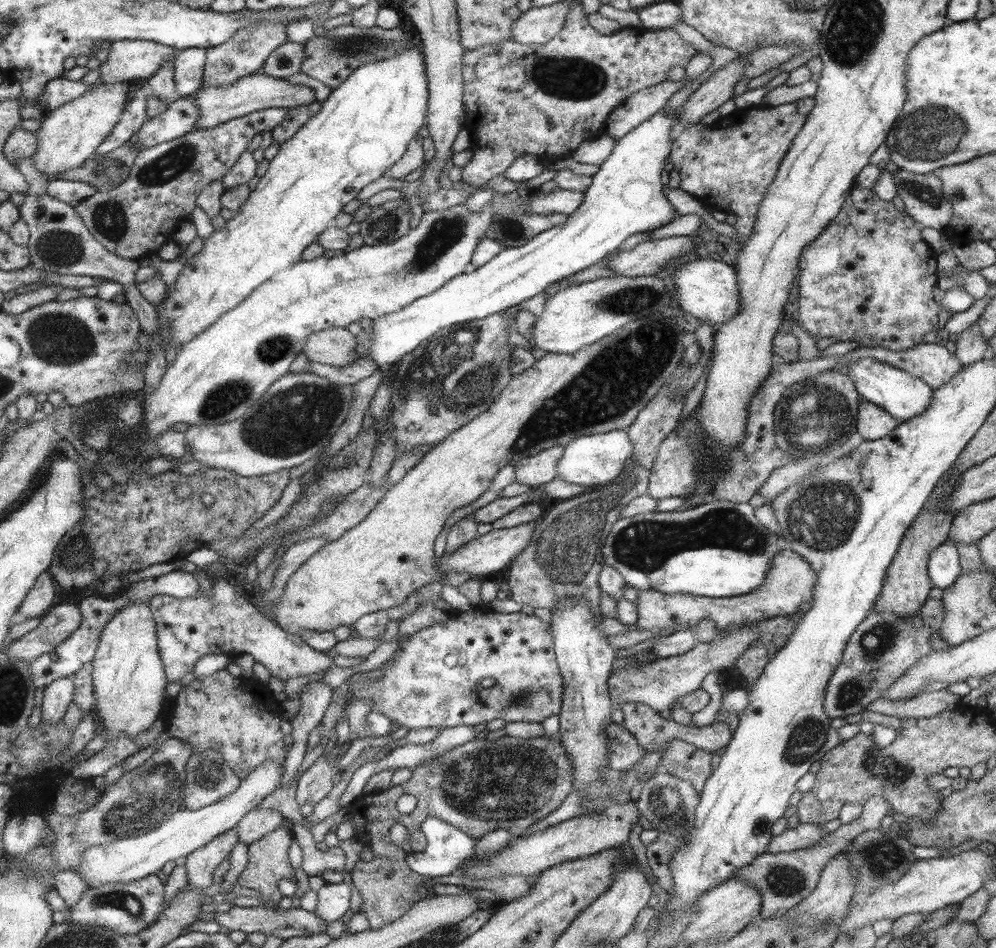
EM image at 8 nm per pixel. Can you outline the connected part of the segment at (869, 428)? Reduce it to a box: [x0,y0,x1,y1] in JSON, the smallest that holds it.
[857,402,900,440]

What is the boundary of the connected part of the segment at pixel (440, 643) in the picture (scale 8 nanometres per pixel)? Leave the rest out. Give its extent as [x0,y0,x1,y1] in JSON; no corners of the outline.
[351,605,564,729]

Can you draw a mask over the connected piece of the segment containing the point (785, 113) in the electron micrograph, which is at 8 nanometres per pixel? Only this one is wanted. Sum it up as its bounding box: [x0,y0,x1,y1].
[670,102,807,244]

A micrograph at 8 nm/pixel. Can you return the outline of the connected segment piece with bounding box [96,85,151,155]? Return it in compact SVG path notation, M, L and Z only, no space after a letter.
M149 85L135 88L121 122L118 123L113 134L107 136L105 143L98 149L96 155L108 154L108 152L122 148L126 143L130 143L130 139L147 121L147 98L149 96L151 96Z

